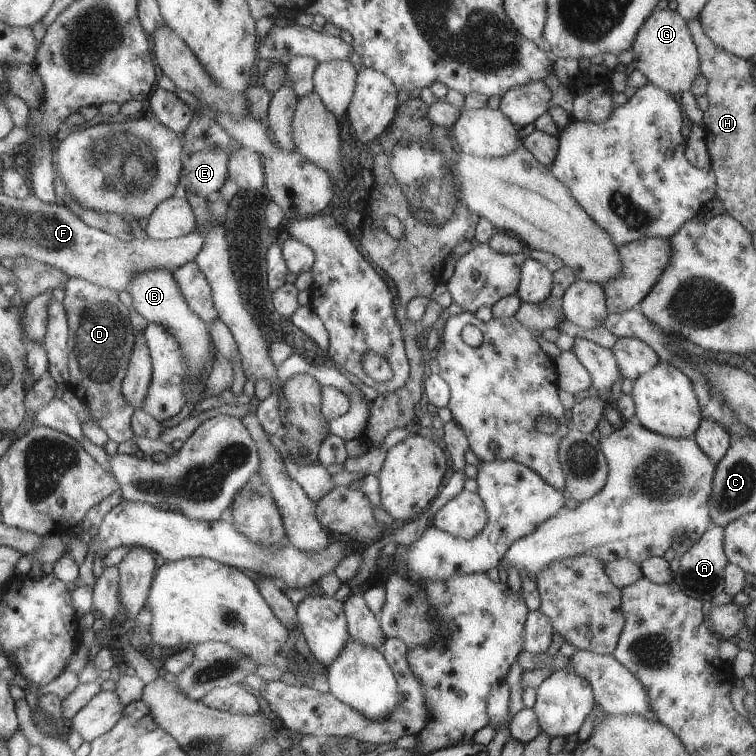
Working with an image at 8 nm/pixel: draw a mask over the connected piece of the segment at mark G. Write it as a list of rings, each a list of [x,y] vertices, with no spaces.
[[[669,8],[654,10],[644,20],[630,50],[634,55],[632,63],[648,78],[649,83],[672,95],[690,90],[696,76],[701,74],[699,53],[688,24],[677,11]]]

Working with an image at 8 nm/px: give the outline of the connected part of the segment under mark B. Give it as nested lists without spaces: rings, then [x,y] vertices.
[[[144,270],[138,272],[130,284],[128,284],[128,293],[133,299],[132,308],[139,314],[142,314],[148,323],[157,323],[164,326],[178,342],[178,350],[182,354],[182,362],[188,366],[188,372],[192,380],[197,381],[198,376],[204,374],[206,362],[212,354],[213,341],[209,334],[209,325],[198,318],[182,296],[178,282],[174,280],[170,270]]]

